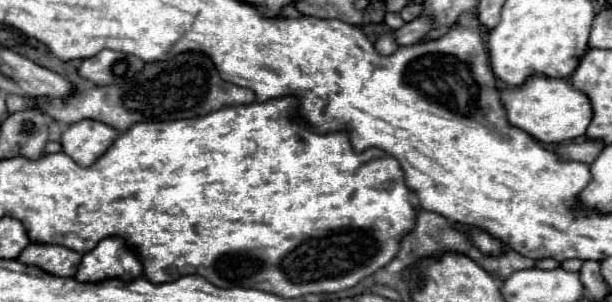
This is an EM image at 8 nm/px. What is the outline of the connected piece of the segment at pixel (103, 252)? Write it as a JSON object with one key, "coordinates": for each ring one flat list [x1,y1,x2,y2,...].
{"coordinates":[[116,237,102,239,96,249,86,253,76,273,78,283,102,283,108,279,130,283,138,277,142,277,142,263,126,243]]}

